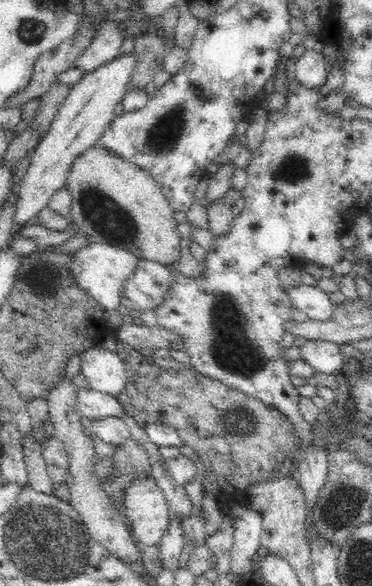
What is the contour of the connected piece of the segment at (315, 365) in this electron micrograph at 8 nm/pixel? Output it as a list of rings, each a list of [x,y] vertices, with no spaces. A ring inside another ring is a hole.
[[[308,340],[301,347],[301,358],[320,374],[334,377],[343,373],[344,356],[336,343],[325,340]]]

